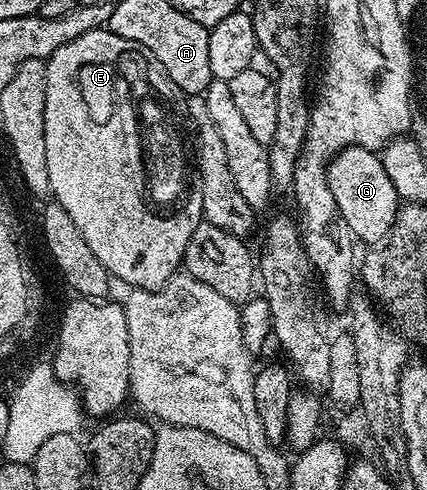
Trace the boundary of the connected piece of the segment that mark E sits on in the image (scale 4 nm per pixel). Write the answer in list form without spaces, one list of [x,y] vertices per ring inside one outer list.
[[[104,27],[94,29],[81,39],[73,39],[73,43],[65,43],[65,47],[57,47],[53,55],[48,57],[47,82],[45,83],[45,167],[49,167],[49,183],[51,184],[50,196],[58,205],[69,211],[69,219],[77,223],[77,231],[85,235],[85,243],[89,243],[93,255],[101,259],[108,273],[116,282],[124,281],[131,289],[160,289],[167,284],[167,280],[180,272],[183,256],[189,247],[193,231],[197,231],[203,215],[203,184],[198,168],[193,167],[193,161],[187,158],[187,149],[183,145],[146,145],[143,140],[152,137],[159,141],[162,137],[171,137],[175,128],[183,121],[183,109],[179,104],[185,101],[183,90],[173,83],[173,79],[161,67],[161,59],[136,41],[125,39],[121,35],[113,35],[111,30]]]

